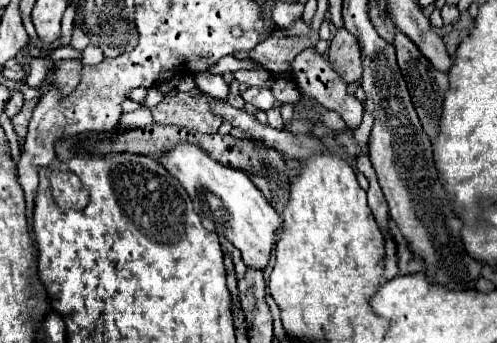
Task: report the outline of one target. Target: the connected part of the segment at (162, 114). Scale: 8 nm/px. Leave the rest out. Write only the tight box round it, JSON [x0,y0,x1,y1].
[151,90,223,134]

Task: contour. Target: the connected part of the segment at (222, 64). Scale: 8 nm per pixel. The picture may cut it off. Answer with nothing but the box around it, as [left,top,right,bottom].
[207,56,253,75]

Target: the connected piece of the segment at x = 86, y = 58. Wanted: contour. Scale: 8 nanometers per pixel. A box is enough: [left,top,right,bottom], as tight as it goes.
[83,44,103,64]

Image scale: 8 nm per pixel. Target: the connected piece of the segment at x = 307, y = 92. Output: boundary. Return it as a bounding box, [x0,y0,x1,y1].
[291,46,363,130]

